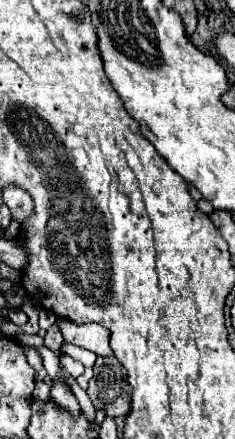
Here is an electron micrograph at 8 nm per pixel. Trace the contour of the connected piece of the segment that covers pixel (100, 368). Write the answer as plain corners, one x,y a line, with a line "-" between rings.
116,356
96,360
94,376
90,378
86,392
96,410
104,410
110,418
126,416
130,410
132,388
128,386
124,368
116,362

